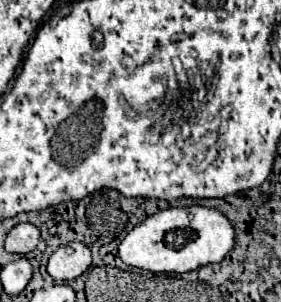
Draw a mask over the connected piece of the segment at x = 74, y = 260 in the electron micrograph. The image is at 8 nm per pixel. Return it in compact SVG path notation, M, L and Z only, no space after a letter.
M84 242L60 246L48 260L48 274L54 280L72 280L82 276L92 264L90 248Z

